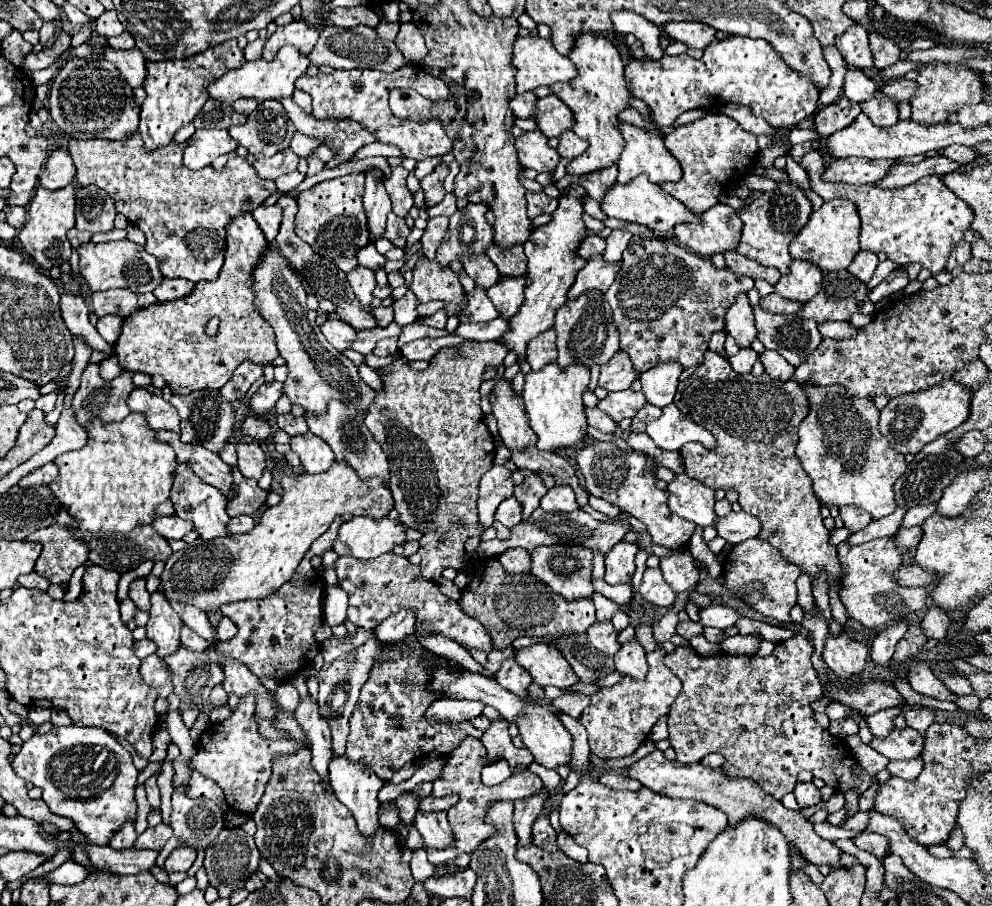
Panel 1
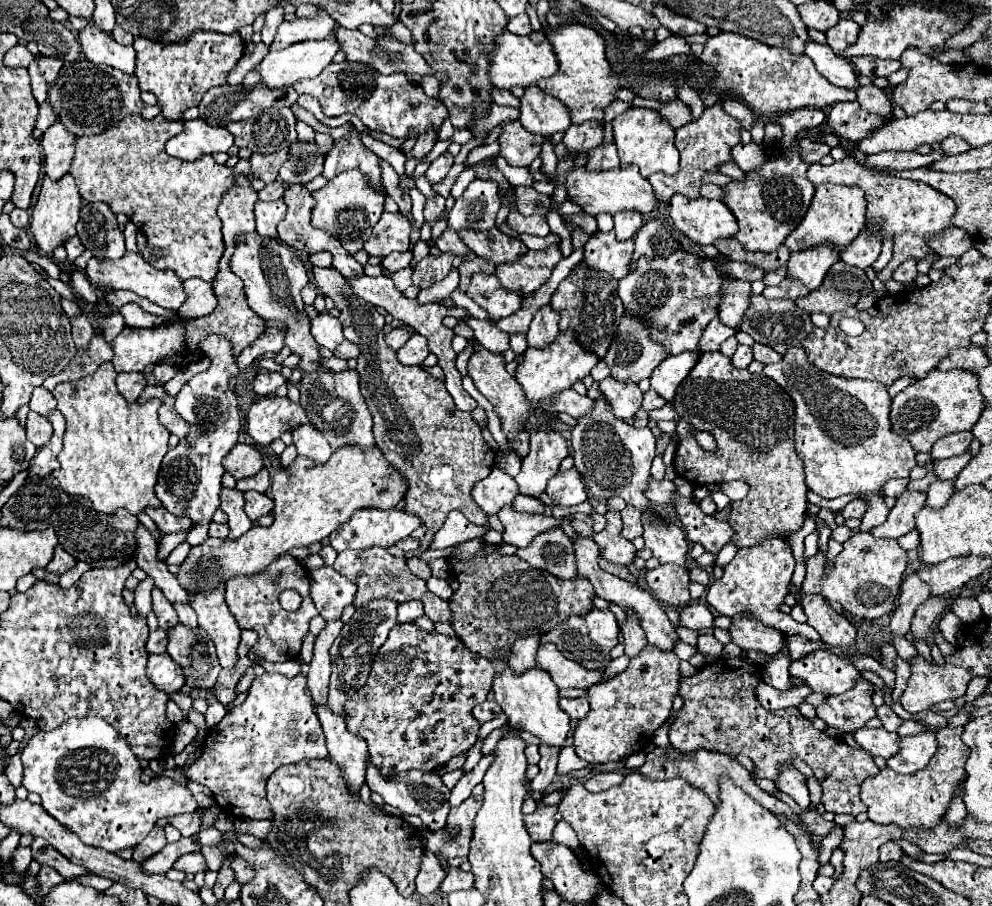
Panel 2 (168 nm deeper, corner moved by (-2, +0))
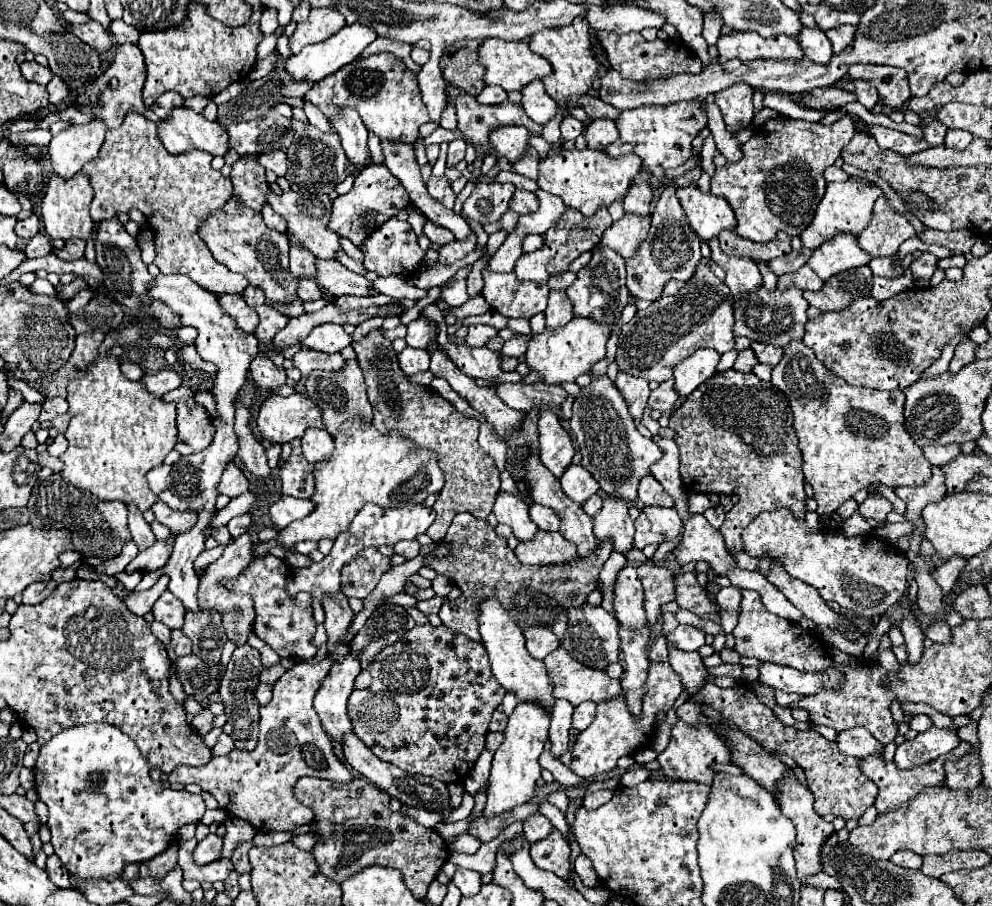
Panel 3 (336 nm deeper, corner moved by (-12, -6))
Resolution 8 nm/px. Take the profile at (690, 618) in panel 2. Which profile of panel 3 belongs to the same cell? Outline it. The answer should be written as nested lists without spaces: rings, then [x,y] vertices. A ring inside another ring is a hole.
[[[679,624],[677,630],[667,634],[665,638],[671,640],[677,648],[687,650],[687,652],[697,650],[699,646],[705,644],[705,632],[701,628],[697,628],[697,626],[689,626],[689,624]]]

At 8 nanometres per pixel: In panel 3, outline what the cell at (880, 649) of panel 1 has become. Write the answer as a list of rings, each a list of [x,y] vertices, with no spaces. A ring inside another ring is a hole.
[[[953,556],[953,558],[949,558],[947,562],[943,562],[939,568],[935,568],[931,572],[933,580],[941,586],[943,594],[949,594],[953,590],[955,582],[957,582],[957,574],[961,574],[961,566],[965,566],[965,562],[967,560],[961,558],[961,556]]]

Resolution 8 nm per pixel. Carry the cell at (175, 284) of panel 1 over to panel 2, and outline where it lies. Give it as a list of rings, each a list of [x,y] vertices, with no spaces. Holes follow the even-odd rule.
[[[191,278],[191,280],[185,280],[183,286],[187,290],[187,304],[183,304],[177,312],[181,320],[195,320],[195,318],[207,316],[215,310],[217,300],[215,300],[211,282]]]

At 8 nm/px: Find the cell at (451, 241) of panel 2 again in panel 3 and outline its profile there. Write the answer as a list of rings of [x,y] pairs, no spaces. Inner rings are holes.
[[[427,222],[425,228],[423,228],[423,232],[425,232],[425,236],[427,236],[433,244],[439,244],[439,246],[451,244],[451,242],[455,240],[455,236],[453,236],[449,230],[445,230],[445,228],[441,228],[441,226],[435,226],[433,222]]]

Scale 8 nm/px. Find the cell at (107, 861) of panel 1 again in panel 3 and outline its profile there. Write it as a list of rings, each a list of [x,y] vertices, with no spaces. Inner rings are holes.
[[[209,834],[207,838],[203,838],[197,848],[193,850],[193,860],[195,864],[209,864],[209,862],[215,862],[219,860],[219,854],[221,854],[221,838],[217,834]]]

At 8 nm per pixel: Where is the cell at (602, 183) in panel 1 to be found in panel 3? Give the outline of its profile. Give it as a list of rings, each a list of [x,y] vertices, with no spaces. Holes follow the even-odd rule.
[[[615,140],[613,144],[609,144],[607,146],[607,154],[609,156],[613,156],[613,158],[619,158],[619,156],[623,156],[623,154],[629,154],[633,150],[633,146],[629,146],[629,144],[625,144],[625,142],[621,142],[621,140]]]

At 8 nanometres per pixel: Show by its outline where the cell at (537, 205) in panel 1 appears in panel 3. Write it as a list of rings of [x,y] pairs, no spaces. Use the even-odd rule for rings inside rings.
[[[515,190],[513,198],[511,198],[511,210],[515,210],[517,214],[533,214],[539,210],[539,200],[533,192]]]

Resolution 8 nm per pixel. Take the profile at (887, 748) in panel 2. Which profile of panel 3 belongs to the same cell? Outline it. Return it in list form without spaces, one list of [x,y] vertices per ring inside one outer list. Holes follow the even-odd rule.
[[[853,728],[853,730],[839,732],[837,746],[841,748],[843,754],[857,756],[857,758],[867,758],[873,754],[879,756],[885,750],[885,744],[881,746],[881,742],[877,742],[877,738],[873,738],[873,734],[869,734],[869,730],[865,728]]]

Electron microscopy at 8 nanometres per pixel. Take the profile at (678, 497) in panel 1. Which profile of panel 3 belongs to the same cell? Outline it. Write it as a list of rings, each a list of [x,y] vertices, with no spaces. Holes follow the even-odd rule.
[[[645,476],[639,486],[639,500],[645,506],[673,507],[675,505],[673,498],[665,492],[661,482],[657,482],[653,476]]]

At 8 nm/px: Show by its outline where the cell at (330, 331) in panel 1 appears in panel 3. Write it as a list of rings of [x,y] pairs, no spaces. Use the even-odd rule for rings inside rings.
[[[321,324],[311,330],[311,334],[303,340],[303,346],[319,352],[341,352],[351,344],[351,334],[343,330],[339,324]]]

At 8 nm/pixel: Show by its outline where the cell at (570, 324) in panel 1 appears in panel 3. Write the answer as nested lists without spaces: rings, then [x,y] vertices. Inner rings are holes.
[[[595,248],[591,262],[577,272],[577,280],[567,288],[567,296],[573,304],[575,318],[591,318],[595,322],[601,322],[613,328],[613,324],[617,322],[617,318],[621,316],[623,308],[631,298],[625,286],[625,262],[621,262],[621,256],[613,254],[613,250]]]

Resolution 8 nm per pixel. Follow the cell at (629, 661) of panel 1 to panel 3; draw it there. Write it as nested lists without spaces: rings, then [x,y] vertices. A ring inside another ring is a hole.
[[[625,566],[617,574],[615,582],[615,616],[625,630],[647,628],[647,612],[645,612],[645,594],[641,580],[633,566]]]

